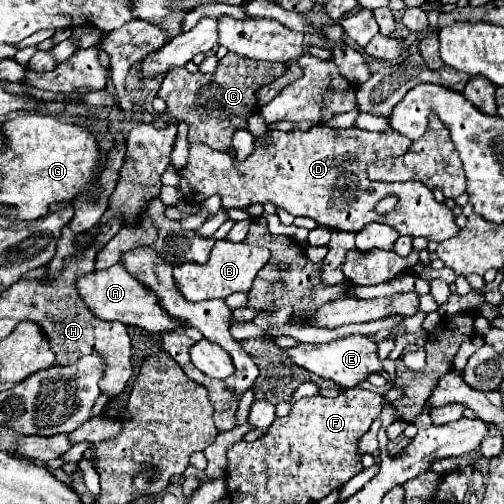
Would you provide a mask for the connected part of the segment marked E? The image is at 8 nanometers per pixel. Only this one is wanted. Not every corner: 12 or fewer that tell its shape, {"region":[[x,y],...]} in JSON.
{"region":[[366,336],[284,348],[296,366],[346,388],[382,372]]}

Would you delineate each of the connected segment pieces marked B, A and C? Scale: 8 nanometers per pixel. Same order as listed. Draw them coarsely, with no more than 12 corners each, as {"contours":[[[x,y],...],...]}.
{"contours":[[[216,240],[206,264],[184,262],[190,302],[248,292],[270,252]],[[120,264],[76,280],[100,320],[152,332],[178,320]],[[228,52],[214,74],[166,72],[166,122],[232,148],[256,90],[286,70]]]}

